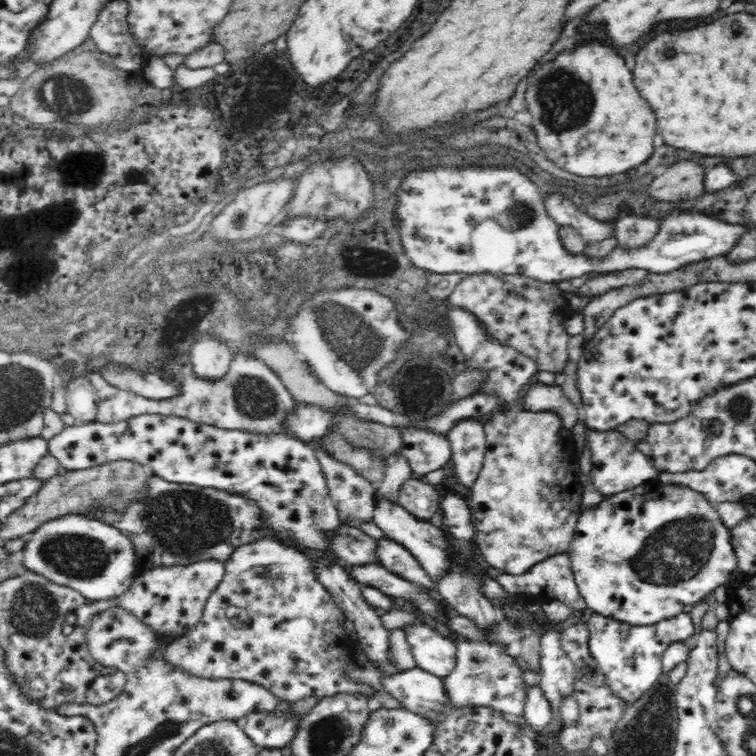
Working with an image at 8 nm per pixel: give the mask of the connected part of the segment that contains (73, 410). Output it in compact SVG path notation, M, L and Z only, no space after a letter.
M79 375L65 389L67 412L79 422L90 422L96 416L99 402L94 385L85 376Z

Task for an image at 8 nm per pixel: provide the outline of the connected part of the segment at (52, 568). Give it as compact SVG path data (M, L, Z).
M68 515L33 532L21 558L27 571L42 574L52 582L78 591L88 600L120 600L131 588L134 578L136 548L128 535L101 519Z

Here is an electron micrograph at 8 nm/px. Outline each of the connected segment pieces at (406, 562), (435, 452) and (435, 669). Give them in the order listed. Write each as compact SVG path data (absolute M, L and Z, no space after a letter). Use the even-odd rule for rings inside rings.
M392 538L378 541L383 567L414 584L419 584L426 591L436 591L436 581L408 549L394 542Z
M414 427L404 428L401 450L411 470L427 474L432 470L452 466L453 452L447 433L436 433Z
M416 617L400 628L404 633L416 667L439 677L446 676L454 668L456 643L440 636L430 625Z

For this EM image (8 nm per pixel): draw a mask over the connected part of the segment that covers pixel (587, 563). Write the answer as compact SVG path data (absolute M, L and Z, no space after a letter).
M655 481L632 487L629 490L618 491L617 494L604 495L603 498L604 500L598 502L594 508L581 505L580 513L577 515L575 533L568 550L579 593L584 599L585 606L590 610L594 610L594 613L626 622L632 626L656 625L658 622L669 620L675 617L676 614L680 614L684 610L684 606L688 606L688 604L696 605L702 601L702 598L708 592L712 592L717 586L726 584L731 580L729 577L735 573L737 565L732 546L728 543L727 527L722 524L711 503L706 502L702 497L698 497L696 492L688 487L664 485L659 481Z

